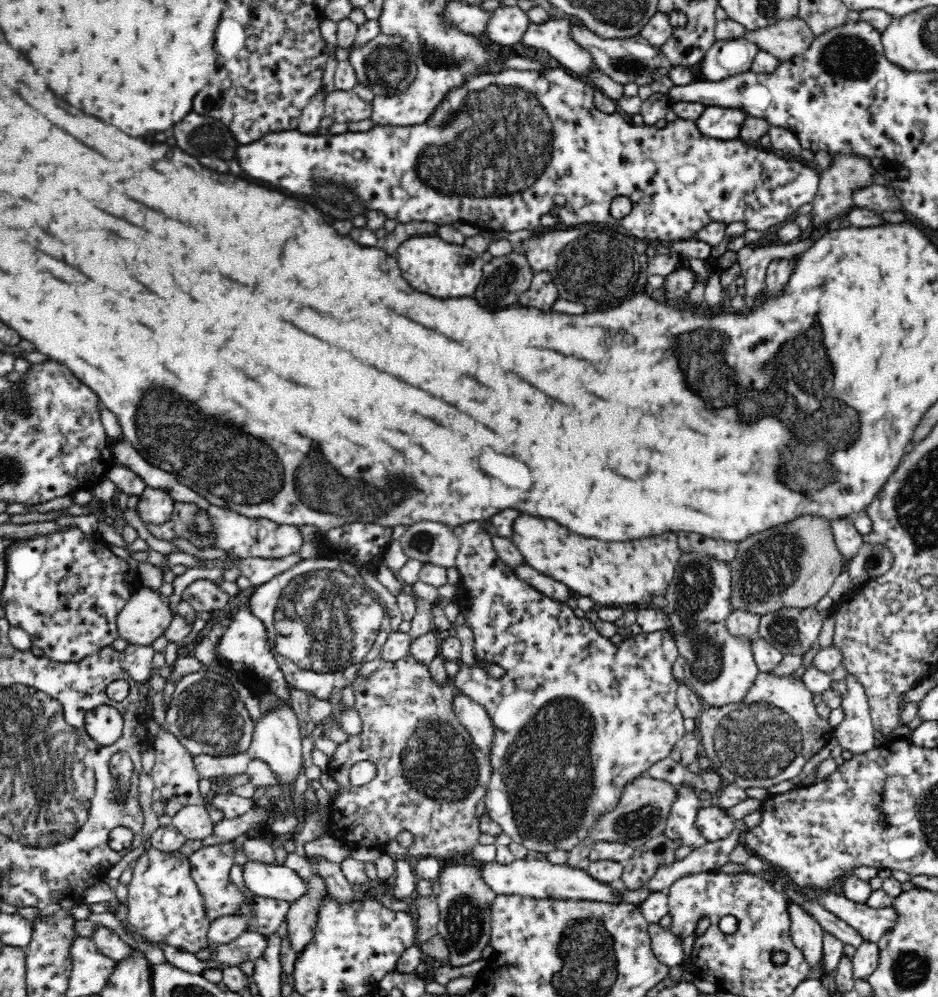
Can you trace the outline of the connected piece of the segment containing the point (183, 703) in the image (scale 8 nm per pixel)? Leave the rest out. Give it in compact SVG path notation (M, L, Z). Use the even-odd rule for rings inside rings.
M211 670L186 674L180 683L176 683L165 720L169 732L178 738L192 757L200 754L234 756L246 752L255 731L254 721L232 687L230 678Z

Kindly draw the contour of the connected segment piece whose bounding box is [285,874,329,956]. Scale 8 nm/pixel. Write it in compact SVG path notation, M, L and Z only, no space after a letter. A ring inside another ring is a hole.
M313 874L309 877L305 893L299 896L297 901L289 903L289 910L285 918L287 936L296 956L314 938L316 922L318 922L318 910L320 910L322 900L328 894L324 877Z

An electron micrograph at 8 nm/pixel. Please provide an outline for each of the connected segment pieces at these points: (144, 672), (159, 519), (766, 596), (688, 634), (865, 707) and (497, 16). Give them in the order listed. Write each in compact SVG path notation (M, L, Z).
M128 645L120 652L122 670L128 673L131 682L149 684L152 672L152 658L155 653L150 646Z
M147 487L139 495L135 510L144 524L164 524L173 513L173 497L164 489Z
M800 515L793 521L782 523L776 528L754 533L738 543L736 556L730 562L732 573L732 612L736 609L752 611L762 616L766 613L779 611L780 608L808 608L828 594L836 577L846 565L828 519L818 515Z
M703 620L688 627L683 633L671 631L673 639L676 641L679 655L686 659L685 674L688 678L683 683L701 699L704 707L726 706L726 704L740 703L746 697L748 690L754 684L759 673L758 665L752 655L752 641L742 637L734 636L726 623Z
M854 674L846 677L848 690L842 695L841 709L845 720L834 730L834 738L844 751L862 754L875 748L876 730L872 723L865 686Z
M502 6L491 12L491 19L480 36L500 46L512 46L520 42L530 22L526 12L518 6Z

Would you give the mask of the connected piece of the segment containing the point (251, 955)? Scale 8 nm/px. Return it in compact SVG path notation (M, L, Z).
M244 931L228 944L210 943L212 961L222 963L225 967L238 966L247 961L256 961L266 950L268 939L258 932Z

